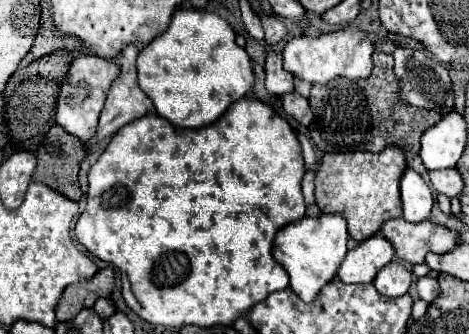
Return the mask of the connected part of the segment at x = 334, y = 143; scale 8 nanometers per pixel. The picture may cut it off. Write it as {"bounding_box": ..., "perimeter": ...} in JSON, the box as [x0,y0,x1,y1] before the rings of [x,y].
{"bounding_box":[310,53,442,153],"perimeter":[[[386,53],[372,55],[372,75],[368,79],[350,81],[334,79],[326,85],[312,85],[310,107],[314,111],[314,123],[310,125],[310,137],[314,145],[324,151],[372,151],[380,153],[388,145],[398,145],[406,153],[420,151],[422,133],[442,119],[438,111],[410,107],[398,97],[398,79],[394,77],[394,61]]]}

